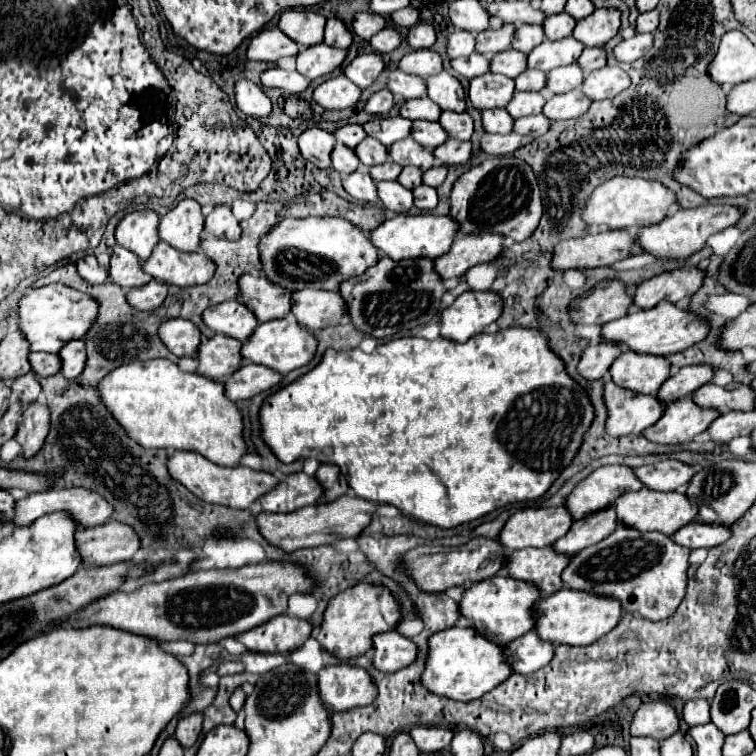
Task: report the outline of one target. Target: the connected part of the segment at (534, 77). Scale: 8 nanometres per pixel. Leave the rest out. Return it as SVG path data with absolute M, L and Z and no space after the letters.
M523 71L515 77L515 91L541 91L545 87L545 73L543 71Z

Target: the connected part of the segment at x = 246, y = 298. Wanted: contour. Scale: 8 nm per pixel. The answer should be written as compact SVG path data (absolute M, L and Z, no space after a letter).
M241 275L239 281L241 303L253 311L257 321L283 319L291 311L291 291L273 285L265 275Z

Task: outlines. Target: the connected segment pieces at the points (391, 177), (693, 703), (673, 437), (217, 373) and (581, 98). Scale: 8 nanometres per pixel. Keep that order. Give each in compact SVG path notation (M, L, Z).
M385 161L381 165L375 165L371 167L371 177L373 181L395 181L401 173L401 167L397 163L391 163L391 161Z
M691 699L685 703L683 707L683 721L689 725L689 727L695 727L695 725L703 725L703 723L709 723L709 701L705 699Z
M691 397L667 403L661 419L647 427L641 435L661 445L679 445L693 441L695 435L703 433L709 423L717 417L717 411L697 407Z
M213 335L199 345L195 359L199 363L199 375L221 381L241 367L241 341L225 335Z
M573 89L573 91L563 93L563 95L553 95L545 103L543 115L551 121L575 119L575 117L581 117L589 109L589 105L591 105L591 101L581 93L581 89Z

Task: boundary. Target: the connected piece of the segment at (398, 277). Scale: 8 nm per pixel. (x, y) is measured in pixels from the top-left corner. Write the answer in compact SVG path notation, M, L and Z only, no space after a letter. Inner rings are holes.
M381 257L363 275L341 283L339 293L345 301L345 311L357 331L375 339L393 337L401 331L427 325L441 309L441 297L447 289L433 269L431 259L403 259L393 261Z

